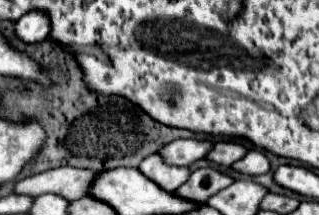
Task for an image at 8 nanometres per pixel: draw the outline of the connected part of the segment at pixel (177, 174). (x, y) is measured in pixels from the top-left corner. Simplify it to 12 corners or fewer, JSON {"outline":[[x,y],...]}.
{"outline":[[159,154],[139,164],[145,174],[165,192],[185,184],[189,168],[163,164]]}

